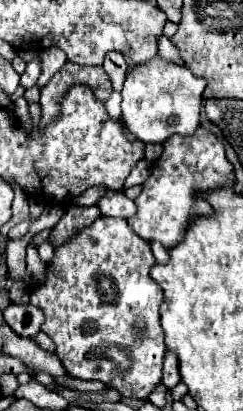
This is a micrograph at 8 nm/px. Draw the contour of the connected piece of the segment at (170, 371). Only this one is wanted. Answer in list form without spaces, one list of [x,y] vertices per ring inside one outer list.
[[[166,352],[164,356],[164,370],[162,370],[162,384],[166,388],[174,388],[180,382],[180,372],[178,372],[178,360],[174,358],[174,352]]]

